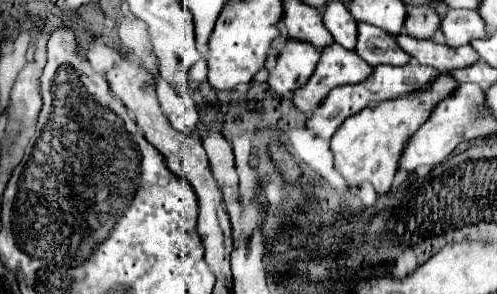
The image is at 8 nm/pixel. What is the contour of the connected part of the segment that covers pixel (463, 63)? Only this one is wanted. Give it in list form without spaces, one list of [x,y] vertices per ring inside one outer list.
[[[400,32],[394,36],[398,40],[398,46],[408,52],[414,60],[426,66],[434,66],[440,72],[448,72],[454,68],[466,68],[478,60],[478,54],[472,46],[460,46],[452,48],[446,44],[438,44],[432,40],[414,40],[414,36],[406,36],[406,32]]]

